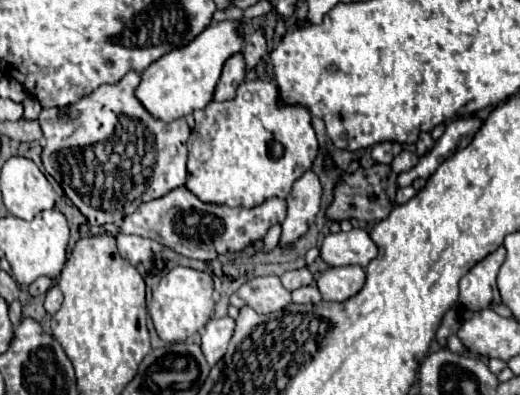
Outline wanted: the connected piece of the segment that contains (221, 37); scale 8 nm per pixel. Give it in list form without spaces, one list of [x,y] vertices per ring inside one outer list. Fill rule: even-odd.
[[[236,21],[212,23],[186,47],[174,49],[154,61],[140,73],[140,85],[134,95],[146,107],[146,111],[160,121],[176,121],[190,115],[196,109],[206,107],[214,97],[214,87],[220,79],[224,61],[242,49],[242,37],[236,35]]]

